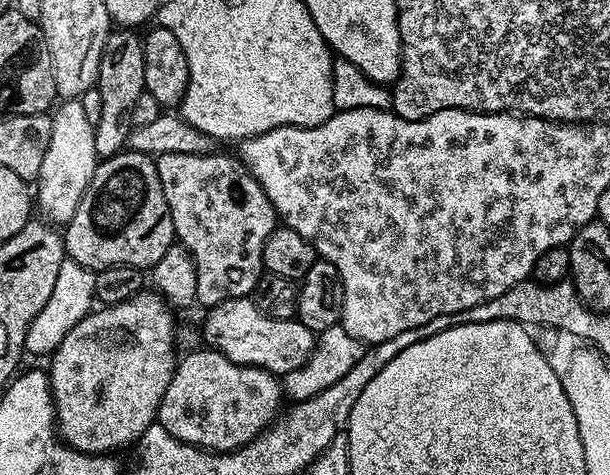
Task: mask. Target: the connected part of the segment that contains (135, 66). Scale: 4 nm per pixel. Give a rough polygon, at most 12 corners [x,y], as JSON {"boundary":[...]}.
{"boundary":[[111,31],[96,85],[96,154],[127,147],[146,90],[143,37]]}

